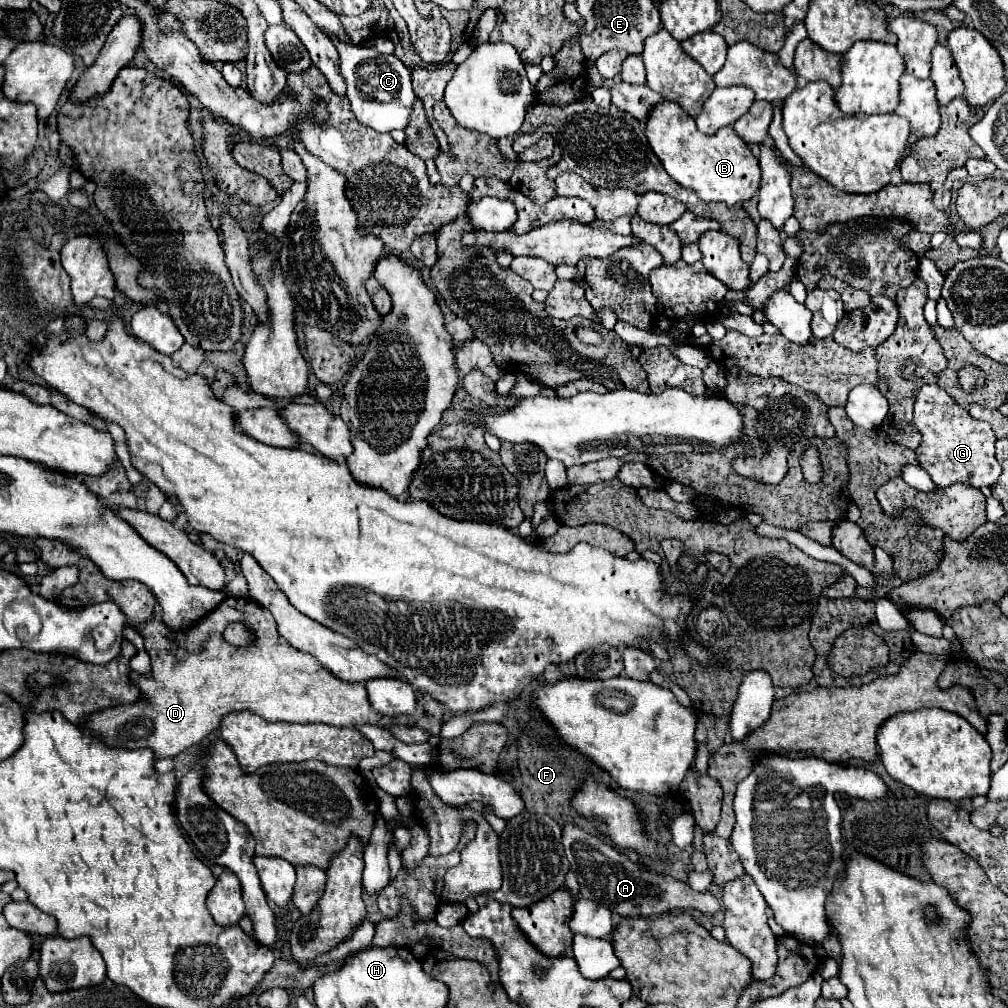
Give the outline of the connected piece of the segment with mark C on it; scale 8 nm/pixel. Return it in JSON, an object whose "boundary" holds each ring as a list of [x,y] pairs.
{"boundary":[[[332,35],[330,39],[340,53],[340,75],[346,83],[346,97],[350,101],[350,111],[354,113],[356,121],[364,123],[376,133],[404,129],[414,103],[414,89],[408,67],[396,55],[382,55],[370,45],[340,41],[336,39],[336,35]]]}

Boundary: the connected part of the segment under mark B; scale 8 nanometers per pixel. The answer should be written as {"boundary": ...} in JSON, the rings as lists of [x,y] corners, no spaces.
{"boundary":[[[664,101],[648,117],[646,137],[668,175],[682,187],[688,187],[704,201],[722,201],[728,207],[744,203],[758,193],[760,167],[748,145],[732,127],[722,127],[716,135],[704,135],[696,129],[690,117],[678,103]]]}

